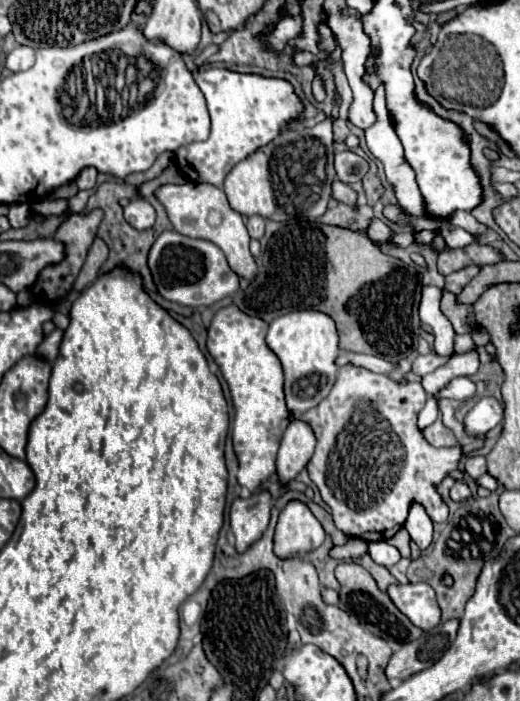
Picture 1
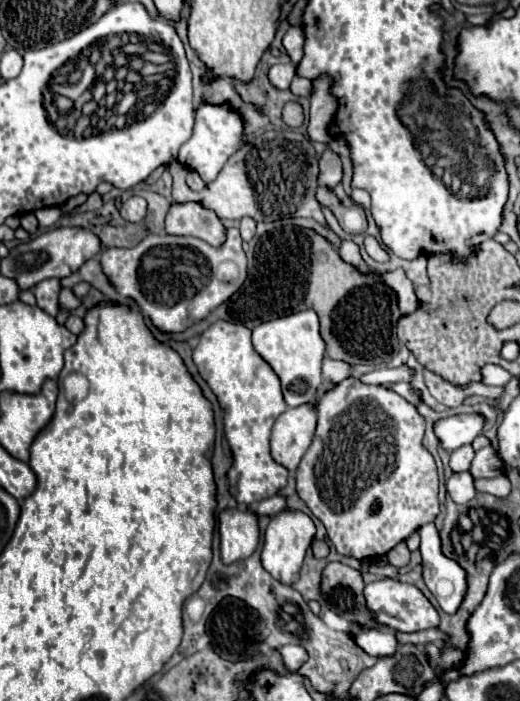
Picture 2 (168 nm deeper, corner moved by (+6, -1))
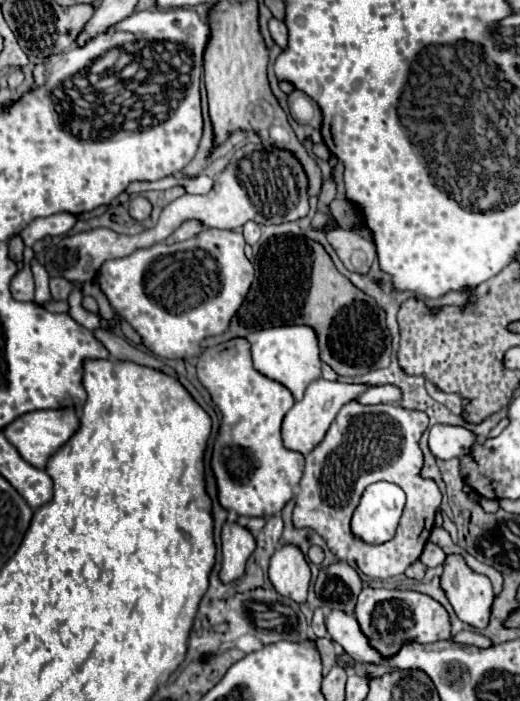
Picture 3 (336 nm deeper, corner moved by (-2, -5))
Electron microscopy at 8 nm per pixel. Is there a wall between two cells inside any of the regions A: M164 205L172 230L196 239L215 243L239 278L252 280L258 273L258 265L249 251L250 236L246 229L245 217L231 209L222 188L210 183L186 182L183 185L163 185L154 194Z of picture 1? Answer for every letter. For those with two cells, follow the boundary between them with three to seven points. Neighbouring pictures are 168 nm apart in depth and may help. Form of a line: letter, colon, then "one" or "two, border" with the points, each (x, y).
A: one

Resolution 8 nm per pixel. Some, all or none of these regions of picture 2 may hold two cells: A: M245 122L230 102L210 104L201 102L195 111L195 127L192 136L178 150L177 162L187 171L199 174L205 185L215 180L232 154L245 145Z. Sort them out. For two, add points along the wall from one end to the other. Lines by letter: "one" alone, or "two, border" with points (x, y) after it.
A: one

